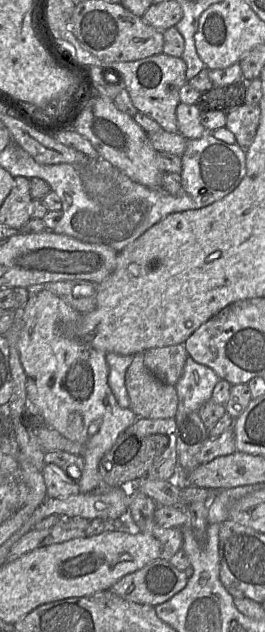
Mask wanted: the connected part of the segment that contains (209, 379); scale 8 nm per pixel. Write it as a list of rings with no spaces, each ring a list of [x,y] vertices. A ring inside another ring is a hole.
[[[188,355],[183,373],[175,384],[178,397],[175,416],[198,412],[200,407],[211,399],[213,389],[219,380],[211,368],[197,363]]]

